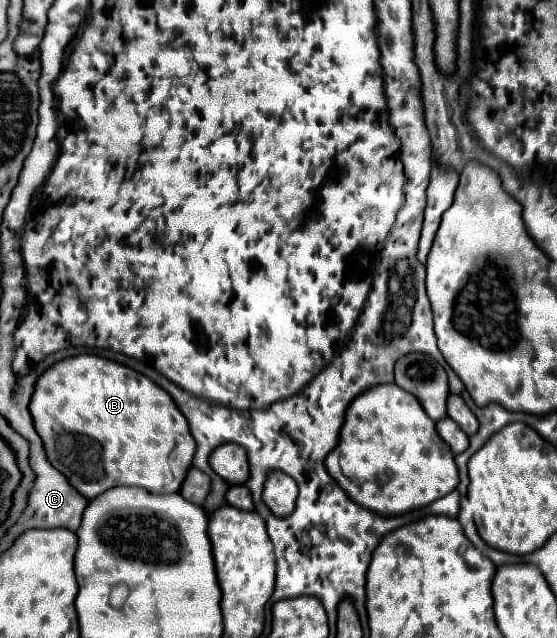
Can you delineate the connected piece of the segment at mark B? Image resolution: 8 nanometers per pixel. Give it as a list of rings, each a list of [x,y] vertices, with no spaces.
[[[79,354],[49,366],[37,380],[29,412],[35,430],[43,440],[47,460],[81,492],[87,500],[103,494],[113,486],[141,486],[151,494],[171,494],[181,488],[195,454],[195,440],[189,432],[185,416],[179,412],[171,396],[127,366],[93,354]]]

